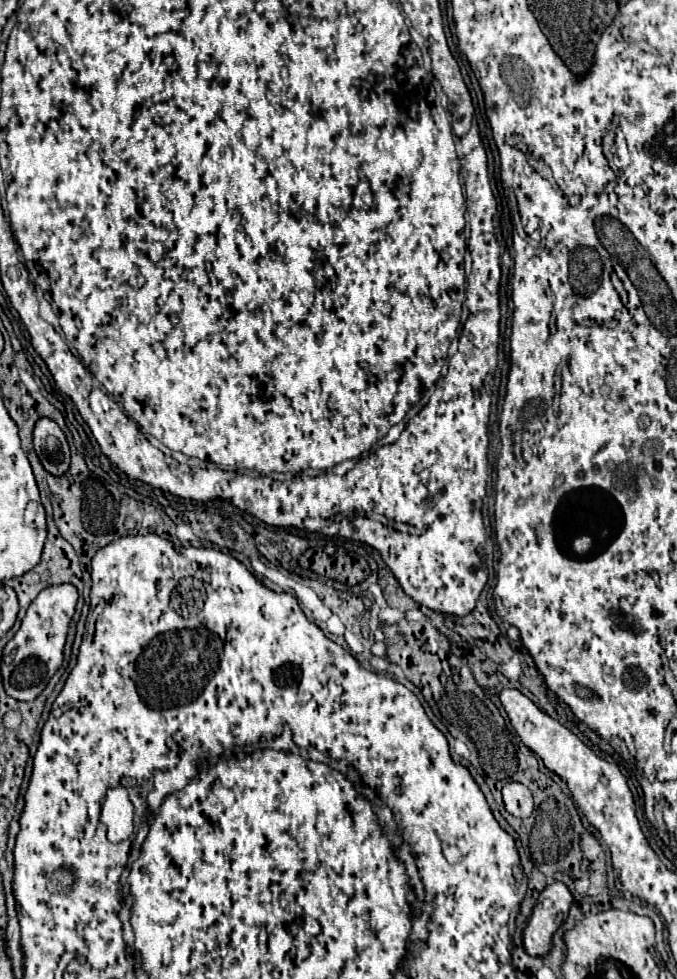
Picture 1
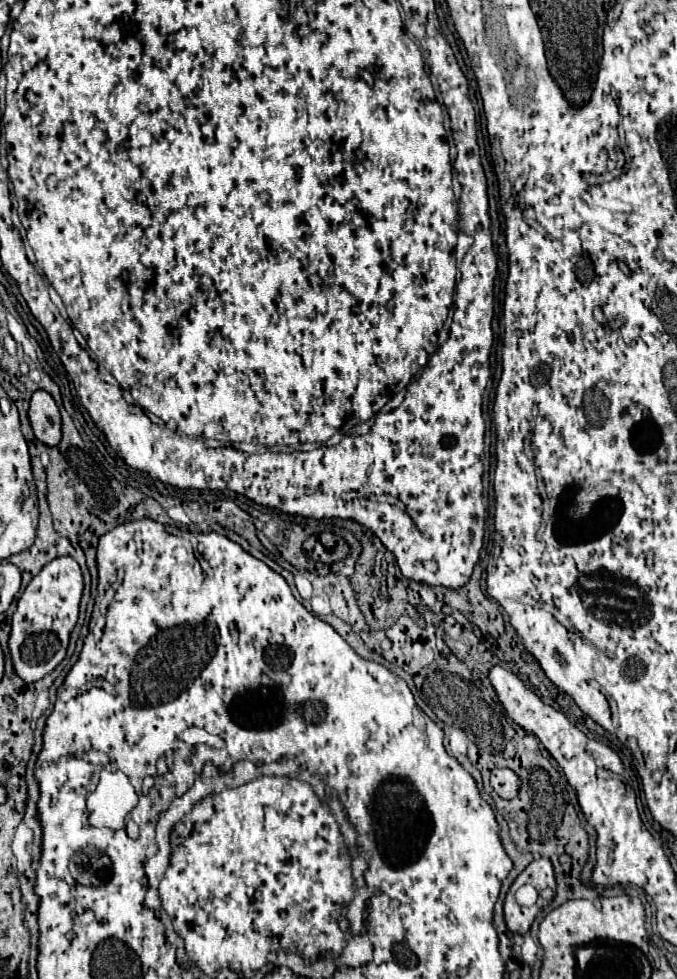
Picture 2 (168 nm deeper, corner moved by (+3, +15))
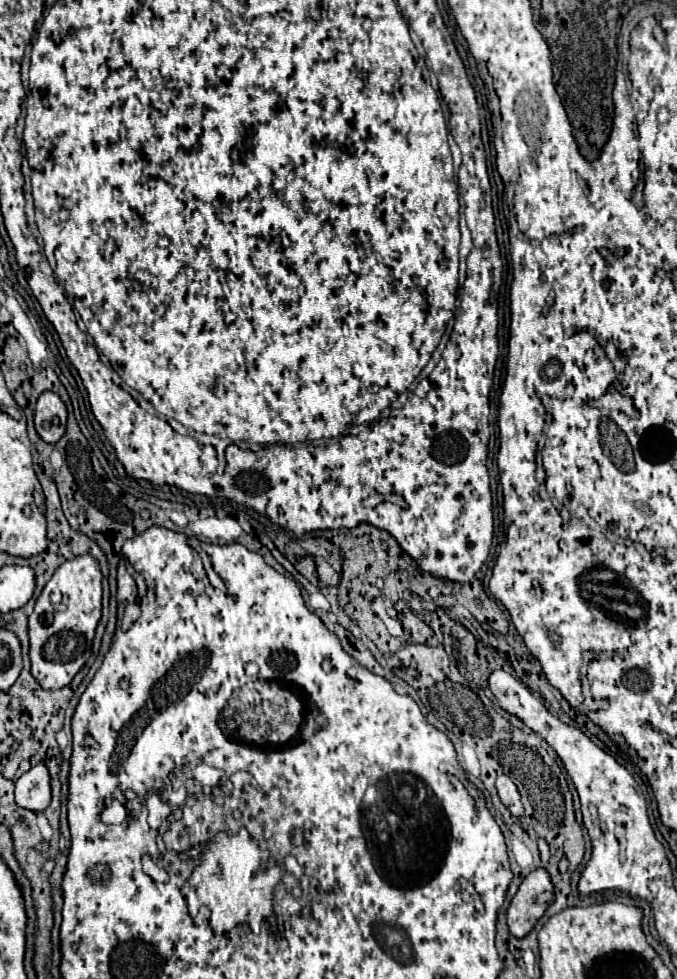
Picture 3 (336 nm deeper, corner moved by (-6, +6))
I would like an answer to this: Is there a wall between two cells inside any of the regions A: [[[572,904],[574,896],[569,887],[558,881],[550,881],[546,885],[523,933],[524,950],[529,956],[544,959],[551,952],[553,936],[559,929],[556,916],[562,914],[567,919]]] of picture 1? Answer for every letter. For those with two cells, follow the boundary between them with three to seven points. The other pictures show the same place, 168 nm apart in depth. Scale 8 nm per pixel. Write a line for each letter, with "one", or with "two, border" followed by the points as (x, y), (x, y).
A: one

